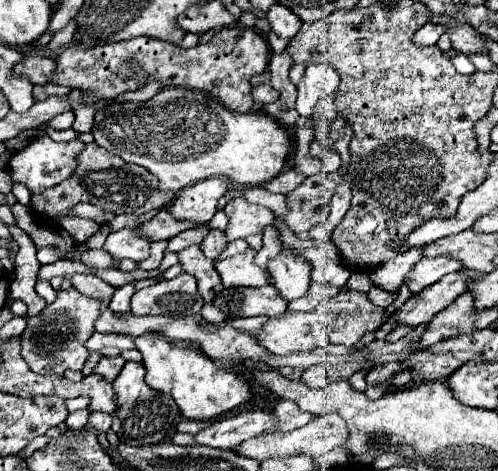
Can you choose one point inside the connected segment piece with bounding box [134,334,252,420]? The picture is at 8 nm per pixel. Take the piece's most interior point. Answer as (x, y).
(202, 390)

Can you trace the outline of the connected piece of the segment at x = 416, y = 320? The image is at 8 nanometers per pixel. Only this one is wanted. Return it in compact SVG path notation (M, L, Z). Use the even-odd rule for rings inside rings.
M462 270L442 276L442 280L430 284L426 290L412 294L412 298L398 312L398 324L414 328L418 324L428 324L434 314L444 310L448 304L454 302L456 296L468 290L468 282L470 278Z

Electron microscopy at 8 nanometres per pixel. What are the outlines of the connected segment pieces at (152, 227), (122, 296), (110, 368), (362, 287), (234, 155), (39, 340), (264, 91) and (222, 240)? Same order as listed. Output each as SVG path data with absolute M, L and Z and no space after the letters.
M160 210L152 220L144 222L142 226L142 236L150 238L150 240L170 240L172 236L184 232L184 230L190 230L190 228L200 228L200 226L194 226L194 222L178 222L170 210Z
M134 280L134 282L126 284L126 286L116 288L116 292L114 292L112 300L110 300L110 310L112 310L114 314L118 314L118 316L130 314L130 298L132 298L132 294L134 294L136 290L140 290L140 288L146 288L146 286L154 284L154 282L156 282L156 280Z
M104 356L104 358L96 364L94 374L100 374L100 376L104 376L106 380L112 382L112 380L120 374L122 366L124 366L124 358L122 358L122 356L114 356L114 358L106 358L106 356Z
M353 272L345 287L367 293L374 286L369 275L365 272Z
M180 86L162 88L154 98L150 98L150 102L108 104L104 110L96 112L92 136L98 146L120 156L124 162L134 162L150 170L158 178L158 188L172 192L178 192L186 186L192 186L194 182L214 176L226 176L232 184L238 186L262 186L264 182L280 174L284 160L290 152L288 132L268 114L232 112L206 92L190 88L186 90Z
M74 288L60 290L58 298L50 306L46 306L42 314L38 314L36 318L30 318L26 330L22 332L22 356L28 362L28 366L36 374L64 374L64 370L82 370L88 358L88 350L84 348L84 344L94 334L94 322L98 320L100 308L102 308L102 302L98 302L96 298L86 298L78 294L78 290Z
M260 84L254 88L254 100L260 102L260 104L270 104L270 102L276 102L278 100L278 92L270 86L270 84Z
M211 229L210 234L202 240L200 248L202 248L202 252L206 254L206 258L216 260L216 258L224 252L226 244L228 244L228 240L226 240L224 232L218 229Z

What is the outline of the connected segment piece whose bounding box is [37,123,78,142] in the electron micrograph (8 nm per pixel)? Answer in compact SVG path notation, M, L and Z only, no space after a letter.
M48 123L42 124L42 126L39 126L37 129L46 131L48 136L50 136L56 142L68 142L76 139L76 137L78 136L78 133L74 132L72 128L62 131L56 131L53 130L53 128L50 128L50 126L48 126Z

